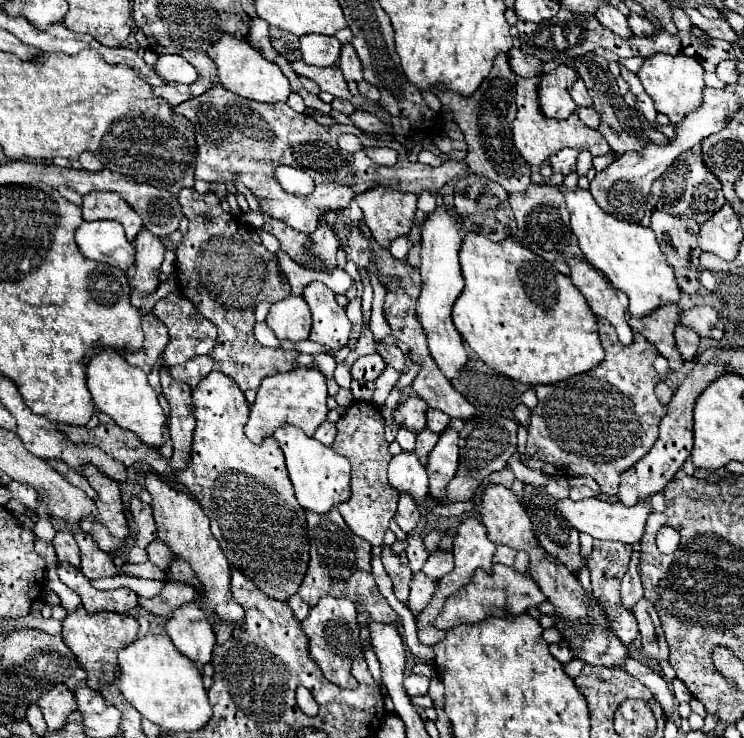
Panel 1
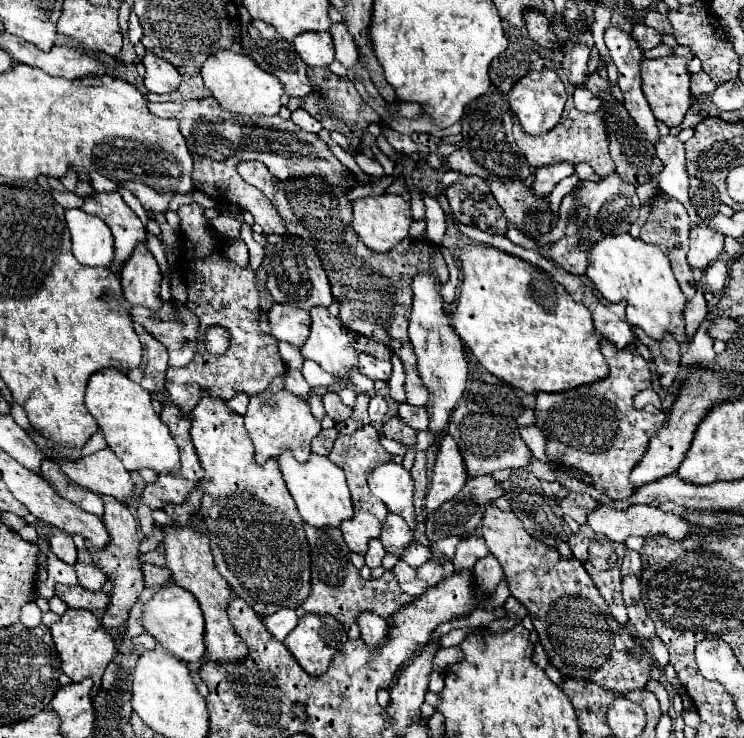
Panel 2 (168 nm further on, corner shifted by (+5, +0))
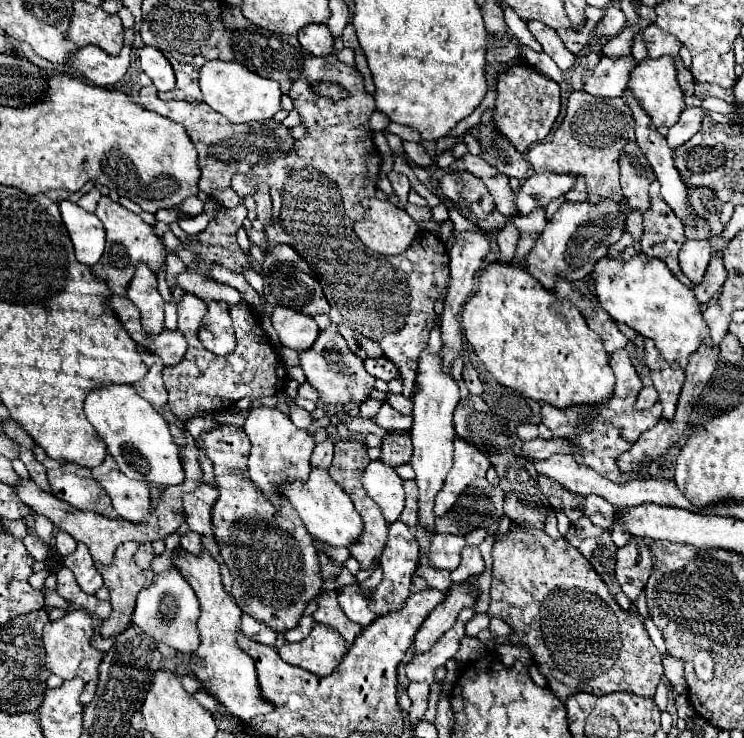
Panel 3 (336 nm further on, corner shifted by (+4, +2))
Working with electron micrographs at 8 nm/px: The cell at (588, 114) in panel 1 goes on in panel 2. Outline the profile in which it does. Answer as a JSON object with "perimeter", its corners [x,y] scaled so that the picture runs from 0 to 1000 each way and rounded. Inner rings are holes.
{"perimeter":[[[781,115],[770,126],[770,140],[781,153],[800,153],[808,142],[808,134],[802,129],[797,129],[786,115]]]}

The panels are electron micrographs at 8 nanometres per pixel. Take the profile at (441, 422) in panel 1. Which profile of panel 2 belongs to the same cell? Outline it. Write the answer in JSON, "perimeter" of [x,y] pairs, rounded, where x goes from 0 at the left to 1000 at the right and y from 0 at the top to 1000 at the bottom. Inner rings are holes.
{"perimeter":[[[539,546],[534,554],[534,565],[542,568],[558,584],[569,584],[577,576],[577,562],[574,562],[571,551],[555,551],[550,546]]]}

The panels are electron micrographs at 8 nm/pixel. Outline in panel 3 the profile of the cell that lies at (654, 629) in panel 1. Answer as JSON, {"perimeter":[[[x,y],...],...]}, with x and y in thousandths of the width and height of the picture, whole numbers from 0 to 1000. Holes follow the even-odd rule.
{"perimeter":[[[849,728],[841,741],[828,747],[828,787],[841,809],[855,817],[866,798],[868,785],[876,776],[876,755],[871,738],[860,728]]]}

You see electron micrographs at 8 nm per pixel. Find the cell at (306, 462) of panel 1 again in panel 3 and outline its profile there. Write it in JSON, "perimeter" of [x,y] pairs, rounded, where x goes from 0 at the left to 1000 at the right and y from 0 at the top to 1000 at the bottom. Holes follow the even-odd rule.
{"perimeter":[[[419,636],[417,649],[409,654],[403,652],[390,652],[379,657],[379,668],[390,676],[392,687],[403,695],[414,722],[422,730],[438,733],[446,741],[462,738],[470,741],[487,722],[487,703],[476,690],[476,682],[470,679],[468,668],[460,665],[460,660],[444,646],[441,636]]]}

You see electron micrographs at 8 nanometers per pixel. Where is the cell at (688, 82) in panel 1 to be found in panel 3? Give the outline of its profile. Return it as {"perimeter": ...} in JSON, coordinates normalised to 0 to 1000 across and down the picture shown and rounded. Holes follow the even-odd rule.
{"perimeter":[[[868,77],[868,80],[863,80],[858,85],[858,91],[852,91],[847,99],[847,121],[858,131],[866,150],[876,159],[876,167],[882,172],[887,172],[887,169],[903,172],[914,161],[914,153],[922,148],[919,126],[911,115],[911,107],[909,107],[906,80],[901,80],[901,77],[884,77],[884,80]]]}

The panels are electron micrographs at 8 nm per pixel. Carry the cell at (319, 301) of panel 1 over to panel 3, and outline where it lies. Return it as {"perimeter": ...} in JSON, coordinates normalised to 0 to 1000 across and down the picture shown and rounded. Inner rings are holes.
{"perimeter":[[[446,438],[441,446],[430,449],[422,467],[403,478],[403,497],[411,505],[411,514],[425,530],[430,533],[430,541],[444,549],[462,549],[462,546],[484,546],[492,543],[497,530],[503,527],[503,511],[492,505],[489,492],[484,484],[478,484],[468,467],[465,459],[457,454],[452,438]]]}

